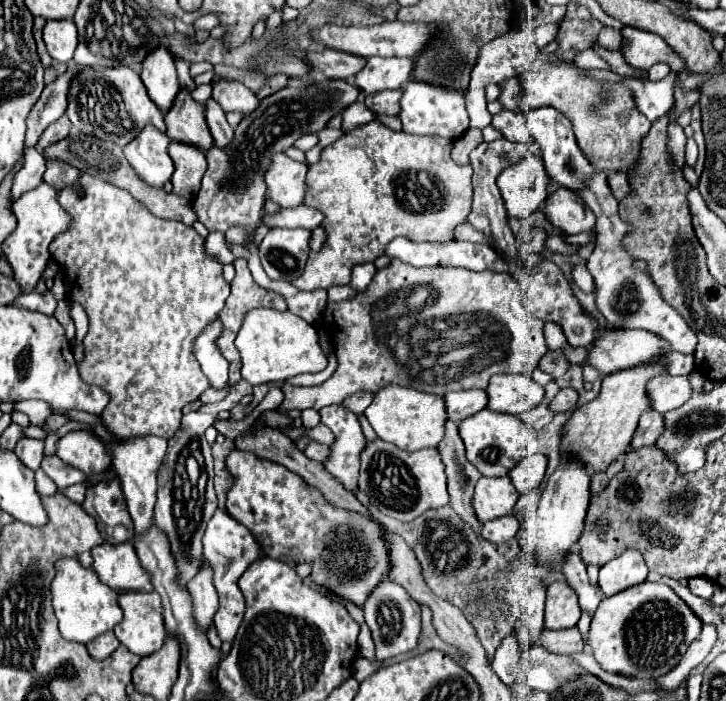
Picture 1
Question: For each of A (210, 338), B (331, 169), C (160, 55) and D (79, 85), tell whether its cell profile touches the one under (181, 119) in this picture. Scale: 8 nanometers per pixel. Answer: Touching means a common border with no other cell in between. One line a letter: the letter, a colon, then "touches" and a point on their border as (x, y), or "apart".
A: apart
B: apart
C: touches (173, 99)
D: touches (165, 122)

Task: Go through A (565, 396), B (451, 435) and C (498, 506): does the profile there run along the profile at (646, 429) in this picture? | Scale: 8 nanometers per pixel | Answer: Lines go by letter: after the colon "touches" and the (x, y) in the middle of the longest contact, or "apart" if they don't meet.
A: apart
B: apart
C: apart

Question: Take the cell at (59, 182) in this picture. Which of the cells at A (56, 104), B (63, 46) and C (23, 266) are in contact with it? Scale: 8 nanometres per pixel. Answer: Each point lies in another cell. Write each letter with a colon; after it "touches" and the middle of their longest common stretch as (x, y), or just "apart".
A: apart
B: apart
C: touches (51, 186)

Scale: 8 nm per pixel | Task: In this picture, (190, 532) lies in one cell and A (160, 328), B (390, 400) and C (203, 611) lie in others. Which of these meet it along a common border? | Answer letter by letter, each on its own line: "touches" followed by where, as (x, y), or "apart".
A: touches (178, 429)
B: apart
C: touches (195, 572)

